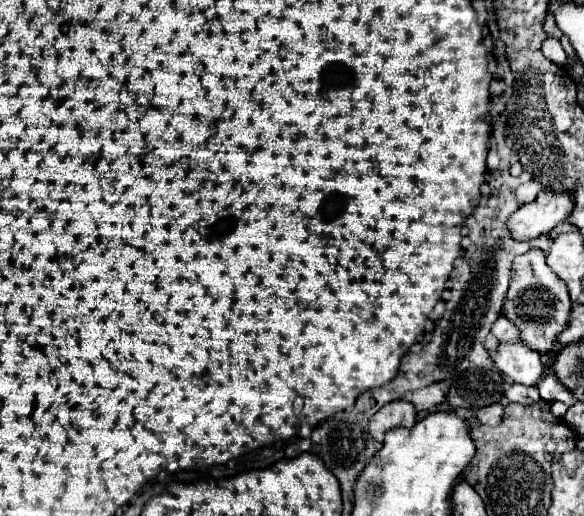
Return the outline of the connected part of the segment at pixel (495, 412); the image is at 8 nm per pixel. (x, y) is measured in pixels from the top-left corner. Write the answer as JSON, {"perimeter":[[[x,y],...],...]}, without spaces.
{"perimeter":[[[492,403],[492,405],[488,405],[488,407],[478,409],[476,417],[478,417],[480,423],[490,425],[490,427],[496,427],[496,425],[502,421],[502,413],[504,413],[504,409],[506,409],[504,403]]]}

